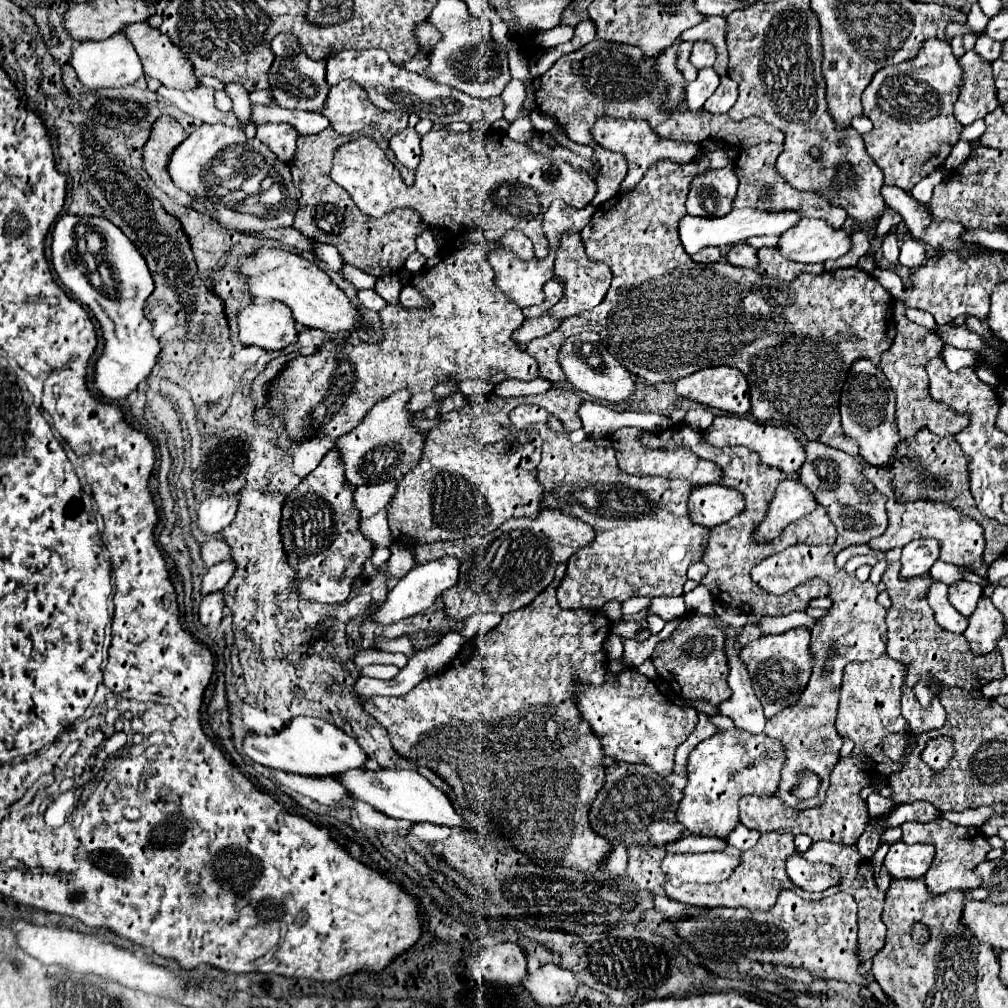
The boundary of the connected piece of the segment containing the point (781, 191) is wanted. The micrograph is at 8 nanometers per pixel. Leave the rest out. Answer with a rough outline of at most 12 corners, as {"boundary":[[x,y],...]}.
{"boundary":[[781,144],[735,160],[733,208],[799,212],[843,228],[847,212],[791,188],[775,170]]}

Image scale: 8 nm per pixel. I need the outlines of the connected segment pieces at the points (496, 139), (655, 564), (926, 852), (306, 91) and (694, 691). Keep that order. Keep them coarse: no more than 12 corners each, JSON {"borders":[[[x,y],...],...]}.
{"borders":[[[503,130],[421,140],[413,186],[371,138],[331,178],[371,218],[411,208],[487,242],[591,204],[595,180]],[[539,406],[543,508],[587,522],[559,606],[681,596],[709,528],[687,480],[621,472],[609,438],[571,444]],[[891,844],[885,868],[893,878],[921,878],[929,844]],[[295,36],[271,40],[273,98],[283,108],[321,110],[325,62]],[[687,614],[655,646],[675,696],[711,706],[731,696],[725,636]]]}

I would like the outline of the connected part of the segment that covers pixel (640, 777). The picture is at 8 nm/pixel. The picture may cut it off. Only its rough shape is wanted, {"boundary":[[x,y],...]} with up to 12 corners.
{"boundary":[[609,762],[591,830],[663,846],[685,828],[681,790],[645,764]]}

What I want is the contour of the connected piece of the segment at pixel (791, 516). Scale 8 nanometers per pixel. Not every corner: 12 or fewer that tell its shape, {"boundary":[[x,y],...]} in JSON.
{"boundary":[[783,480],[753,532],[771,542],[787,524],[813,512],[815,498],[799,480]]}

